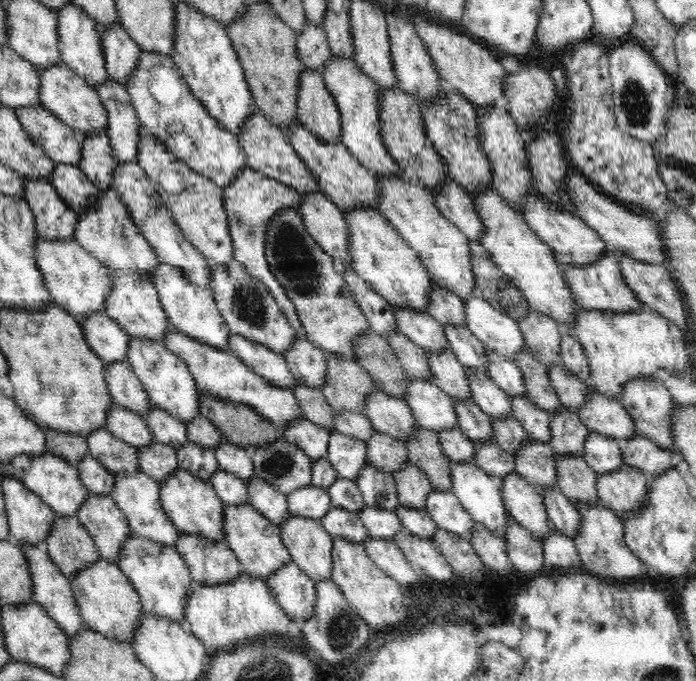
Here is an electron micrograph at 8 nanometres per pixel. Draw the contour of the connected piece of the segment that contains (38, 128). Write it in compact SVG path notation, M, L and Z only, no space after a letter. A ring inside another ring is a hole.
M42 105L16 108L14 112L32 142L41 146L55 164L63 163L76 167L81 164L83 146L77 140L73 128L64 124Z

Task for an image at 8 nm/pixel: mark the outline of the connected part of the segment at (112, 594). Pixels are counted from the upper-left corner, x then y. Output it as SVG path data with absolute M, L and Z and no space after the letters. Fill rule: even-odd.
M102 558L96 560L88 568L76 572L76 576L70 578L70 585L87 628L120 643L132 640L136 628L140 628L143 606L136 587L132 586L132 581L124 575L117 563Z

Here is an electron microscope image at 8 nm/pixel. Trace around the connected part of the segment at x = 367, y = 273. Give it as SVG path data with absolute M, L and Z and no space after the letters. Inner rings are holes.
M356 208L345 211L350 241L349 250L354 270L381 294L394 308L426 311L431 300L430 292L435 281L416 253L378 211Z

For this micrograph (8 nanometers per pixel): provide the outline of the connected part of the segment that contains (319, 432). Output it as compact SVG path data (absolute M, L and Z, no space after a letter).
M298 418L282 427L286 441L298 446L313 460L328 455L330 431L322 428L306 418Z

